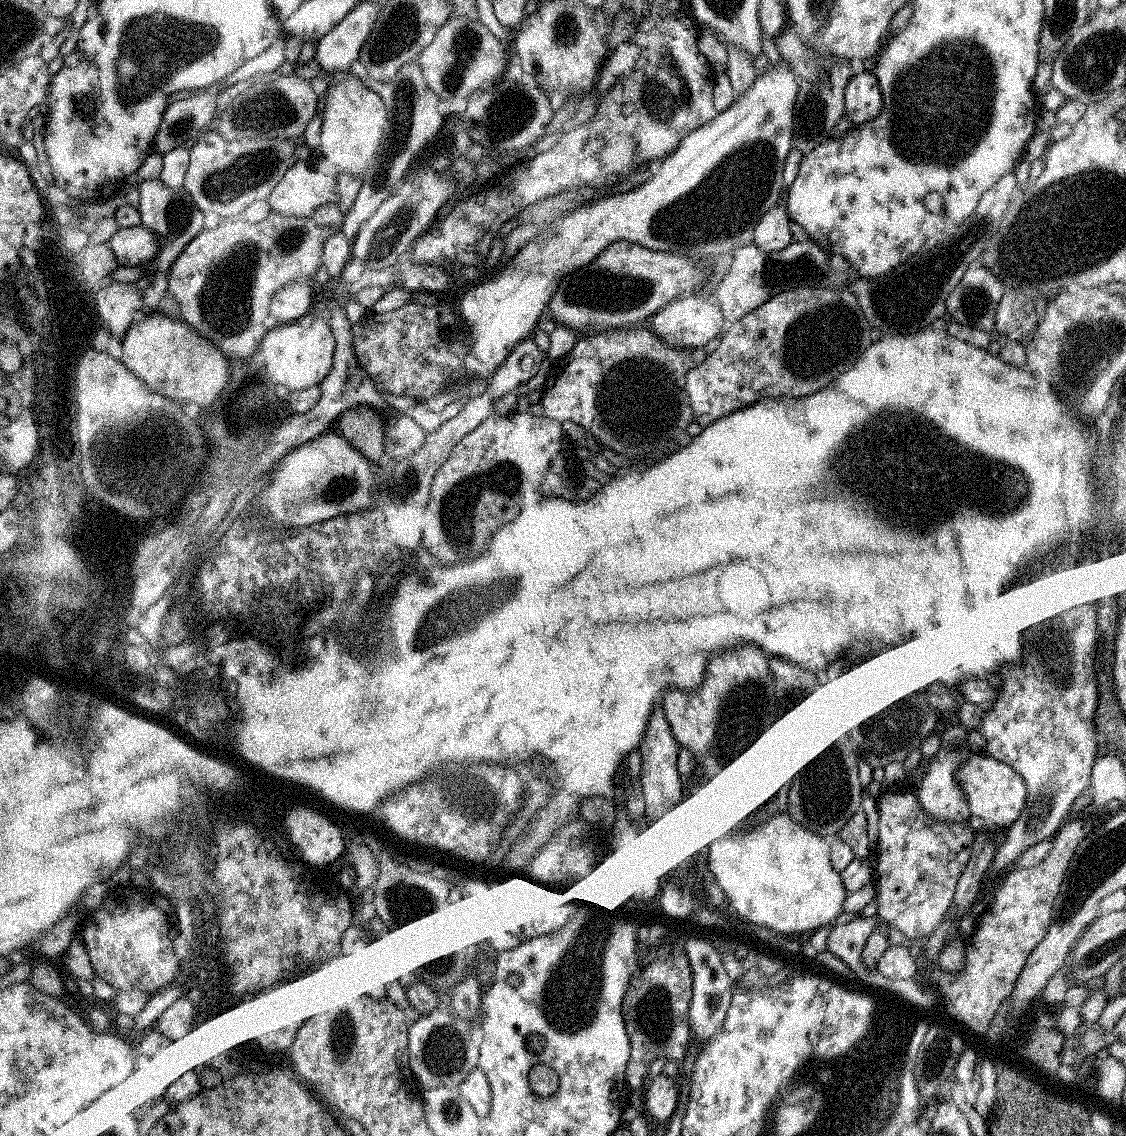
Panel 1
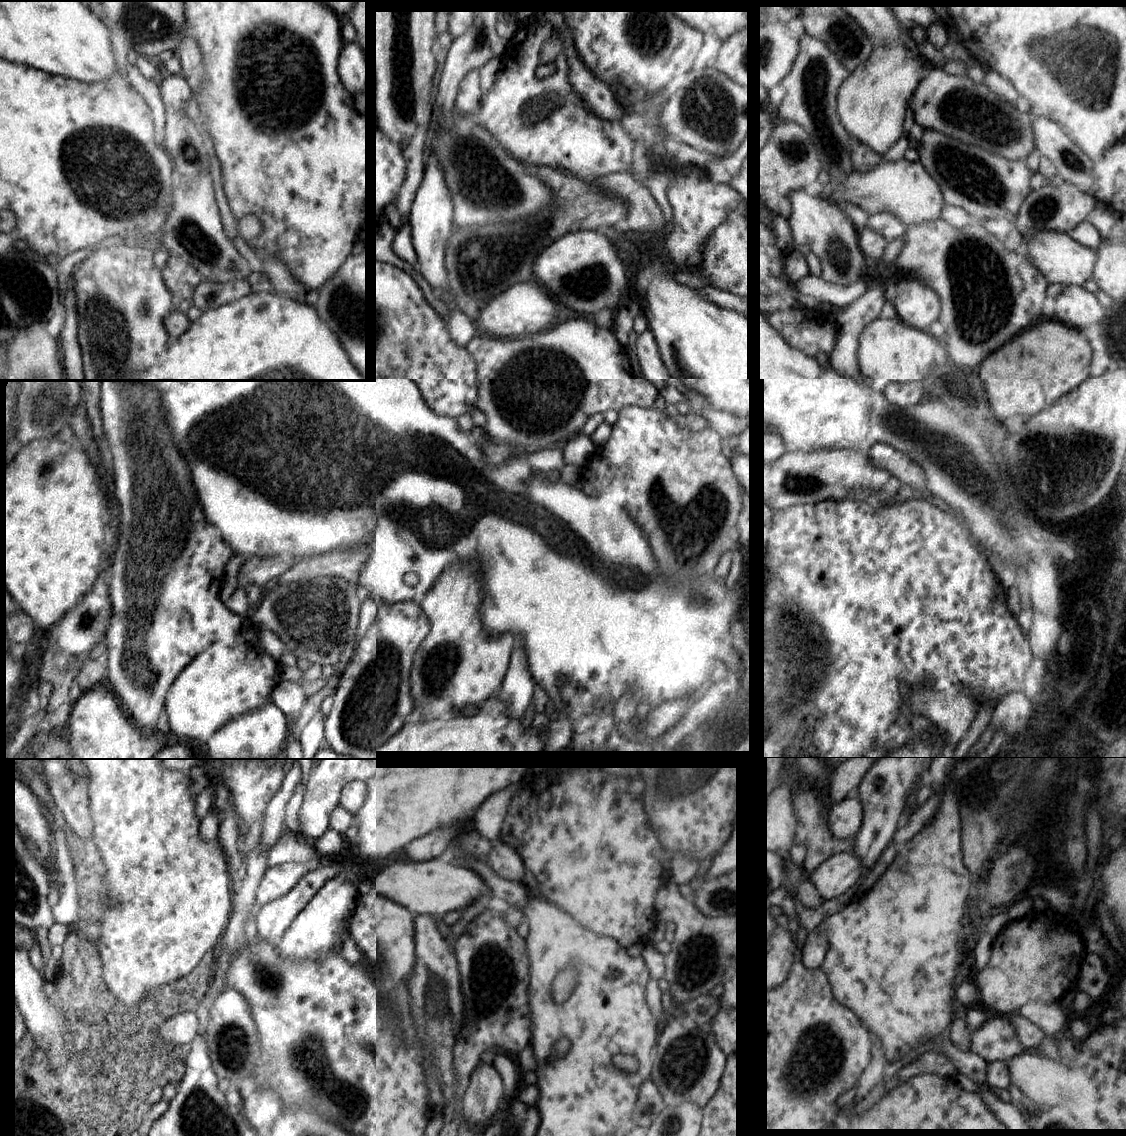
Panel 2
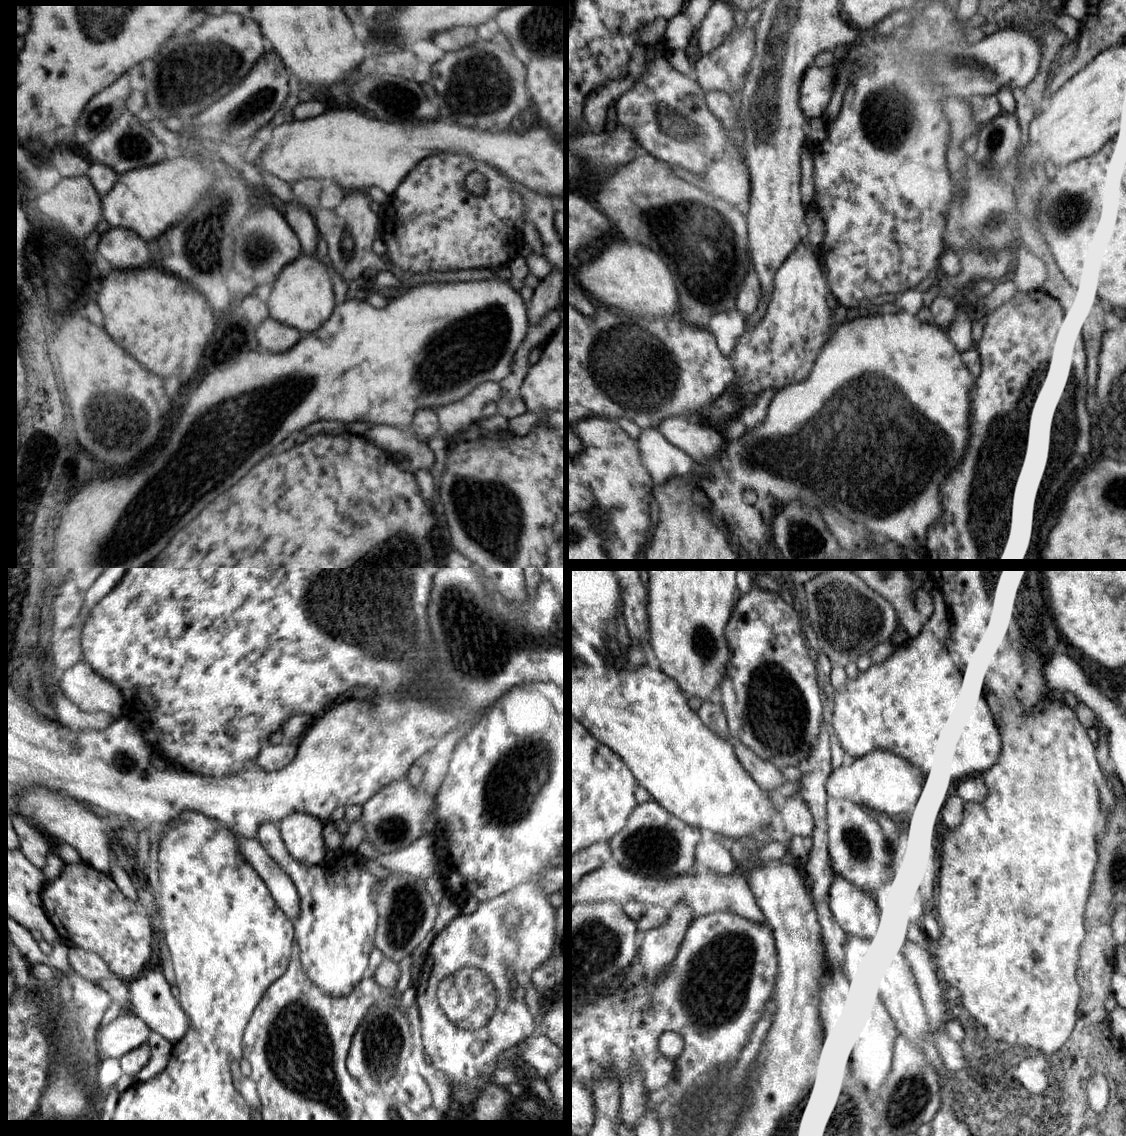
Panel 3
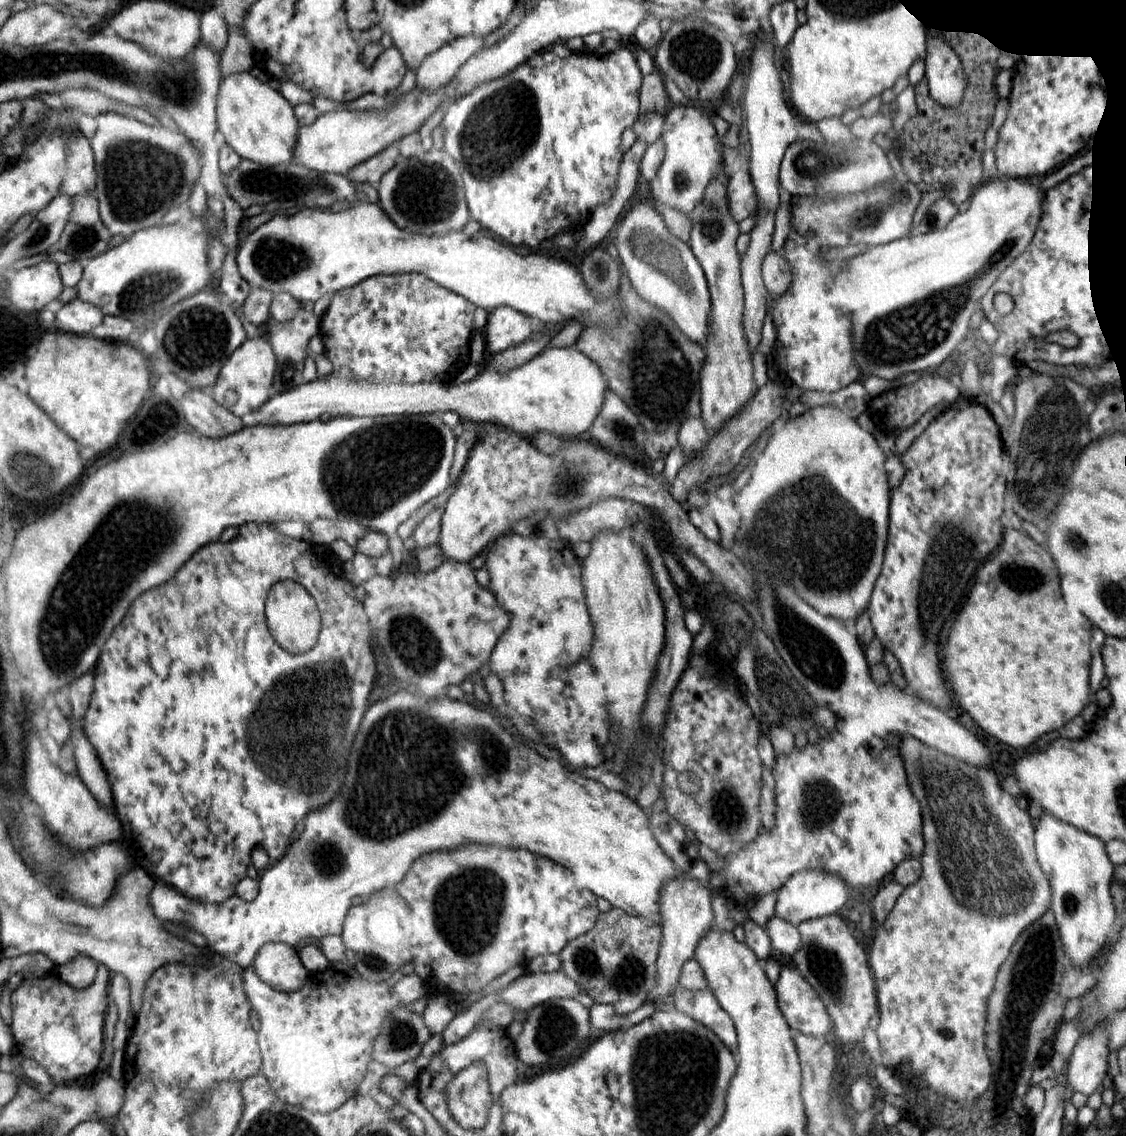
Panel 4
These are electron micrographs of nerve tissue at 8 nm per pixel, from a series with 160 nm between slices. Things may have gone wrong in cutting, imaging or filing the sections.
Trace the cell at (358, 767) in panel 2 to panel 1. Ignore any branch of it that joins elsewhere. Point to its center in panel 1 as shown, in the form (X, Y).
(854, 833)

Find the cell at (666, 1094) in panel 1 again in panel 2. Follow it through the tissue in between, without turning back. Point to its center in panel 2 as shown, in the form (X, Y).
(483, 1095)

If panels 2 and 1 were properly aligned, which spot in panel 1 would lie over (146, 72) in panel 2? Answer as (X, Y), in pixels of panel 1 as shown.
(1058, 117)

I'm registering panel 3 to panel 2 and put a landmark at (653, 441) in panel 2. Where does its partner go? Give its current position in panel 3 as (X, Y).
(523, 419)

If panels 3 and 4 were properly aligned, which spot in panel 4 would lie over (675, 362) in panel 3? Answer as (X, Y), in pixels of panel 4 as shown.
(613, 470)

